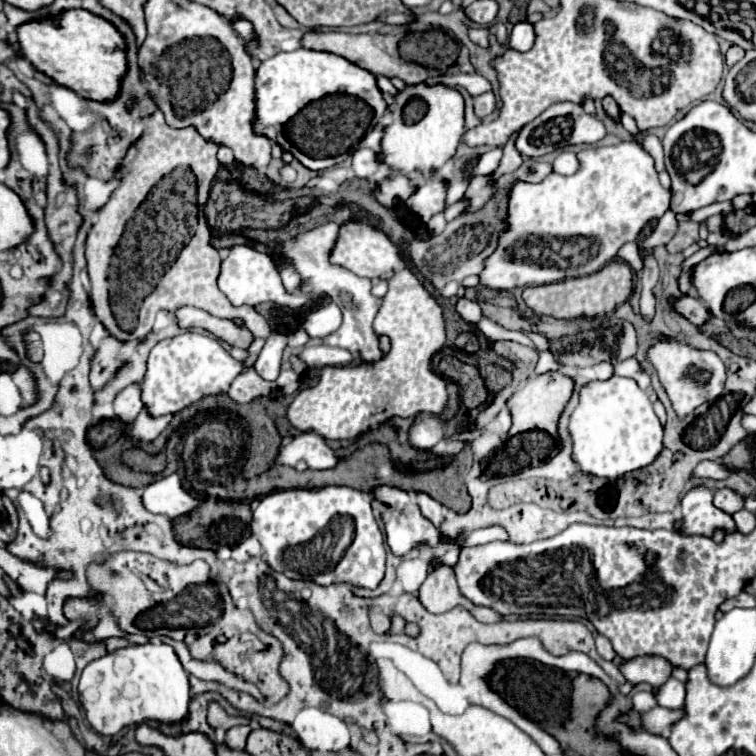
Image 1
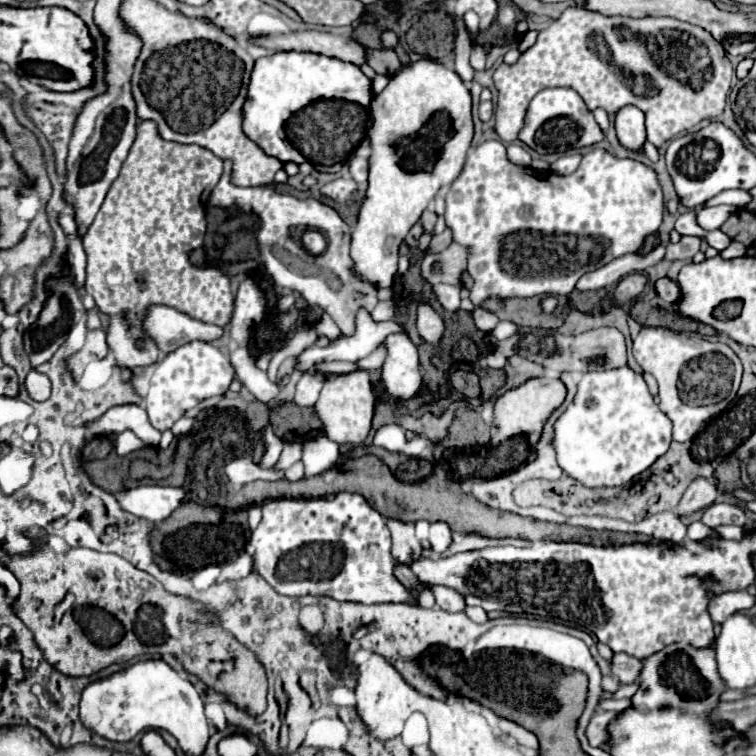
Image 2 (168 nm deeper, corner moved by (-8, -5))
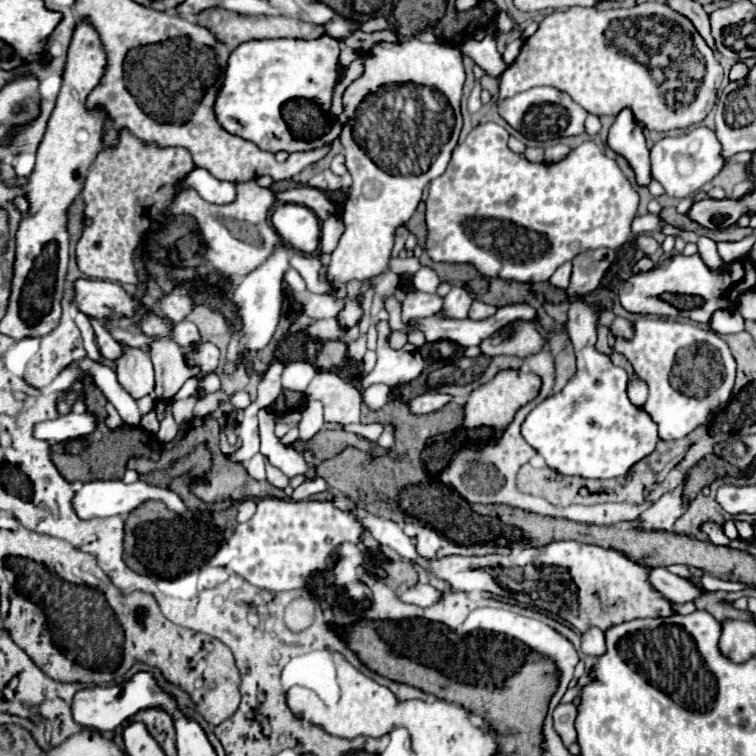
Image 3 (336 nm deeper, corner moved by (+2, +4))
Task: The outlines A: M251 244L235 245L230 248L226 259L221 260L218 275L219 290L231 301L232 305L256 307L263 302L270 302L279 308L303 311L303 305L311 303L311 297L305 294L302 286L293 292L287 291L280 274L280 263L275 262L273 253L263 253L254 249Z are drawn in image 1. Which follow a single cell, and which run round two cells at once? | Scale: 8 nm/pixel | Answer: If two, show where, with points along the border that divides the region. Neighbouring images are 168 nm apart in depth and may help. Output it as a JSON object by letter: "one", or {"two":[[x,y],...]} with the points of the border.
{"A":"one"}

